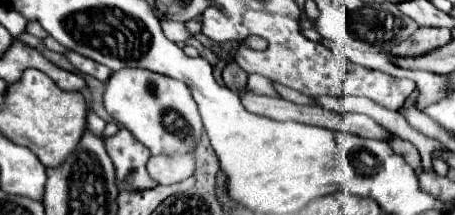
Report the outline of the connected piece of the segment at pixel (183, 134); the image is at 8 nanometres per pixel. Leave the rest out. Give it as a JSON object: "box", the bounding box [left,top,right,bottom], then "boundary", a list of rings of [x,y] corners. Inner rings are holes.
{"box":[103,67,203,155],"boundary":[[[129,67],[111,73],[105,83],[103,103],[107,113],[119,125],[129,129],[145,147],[149,147],[151,155],[193,151],[203,131],[201,115],[189,87],[177,79],[153,71]]]}

